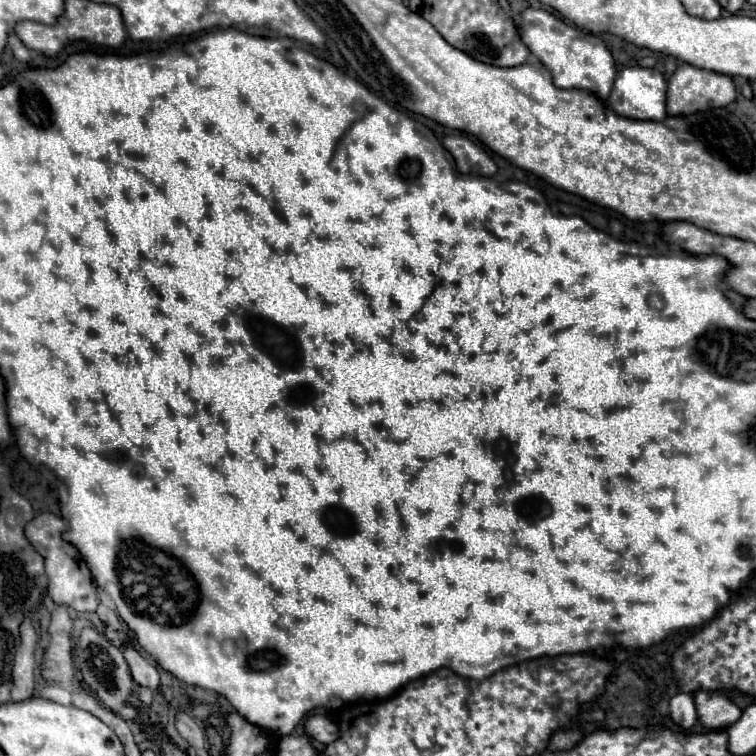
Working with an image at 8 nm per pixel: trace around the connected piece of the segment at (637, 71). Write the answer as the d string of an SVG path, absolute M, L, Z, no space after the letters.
M624 67L612 87L612 111L628 119L666 117L666 79L656 69Z

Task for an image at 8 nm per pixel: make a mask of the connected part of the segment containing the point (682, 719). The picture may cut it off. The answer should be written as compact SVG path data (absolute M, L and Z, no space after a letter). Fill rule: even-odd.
M676 693L670 699L670 715L674 719L674 723L682 725L684 729L690 729L696 721L696 707L694 707L694 699L690 693Z

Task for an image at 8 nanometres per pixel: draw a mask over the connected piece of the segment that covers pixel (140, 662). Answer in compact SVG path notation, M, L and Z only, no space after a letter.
M128 641L120 643L120 647L122 647L124 657L126 657L128 665L130 665L134 681L138 685L142 685L142 687L148 687L148 689L160 689L160 675L158 675L156 665L146 661L134 647L128 645Z

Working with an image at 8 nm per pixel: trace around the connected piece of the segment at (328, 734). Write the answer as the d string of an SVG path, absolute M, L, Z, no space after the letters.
M312 715L304 723L304 733L314 741L326 745L338 737L338 727L328 715Z

